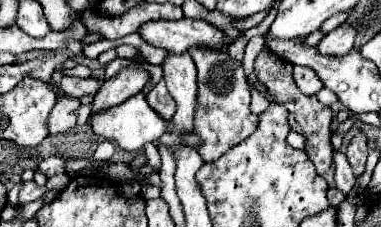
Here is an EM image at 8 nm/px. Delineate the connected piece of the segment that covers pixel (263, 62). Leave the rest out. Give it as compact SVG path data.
M268 50L260 52L256 56L256 62L254 62L254 72L258 74L258 80L276 96L276 102L282 104L290 114L288 114L288 120L290 120L290 128L298 134L302 134L306 138L306 154L308 158L314 162L316 166L316 172L320 176L324 176L330 168L332 168L332 144L330 144L330 136L332 136L332 116L334 112L320 104L316 96L304 96L294 78L292 78L292 64L288 62L282 62L280 58L276 56L270 56Z

